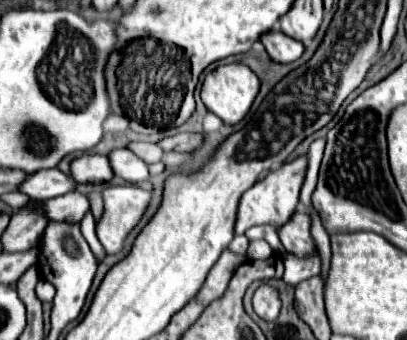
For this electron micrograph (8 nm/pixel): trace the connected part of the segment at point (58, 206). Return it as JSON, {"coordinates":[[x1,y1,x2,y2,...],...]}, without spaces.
{"coordinates":[[68,192,66,196,46,200,46,212,50,212,50,220,70,220,80,222,84,214,90,210,90,198,82,192]]}

